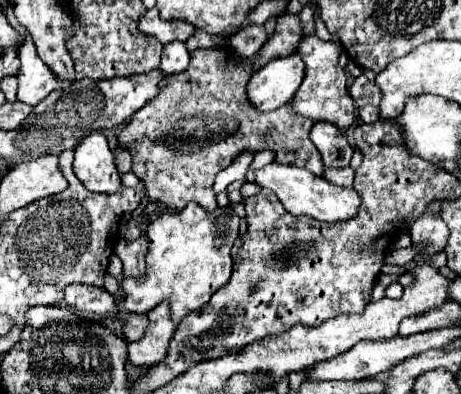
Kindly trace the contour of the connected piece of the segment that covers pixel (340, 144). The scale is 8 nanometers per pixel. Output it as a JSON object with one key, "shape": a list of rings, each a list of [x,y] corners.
{"shape":[[[318,122],[310,132],[310,140],[318,148],[326,168],[344,168],[350,164],[352,148],[346,140],[346,134],[342,134],[332,124]]]}

